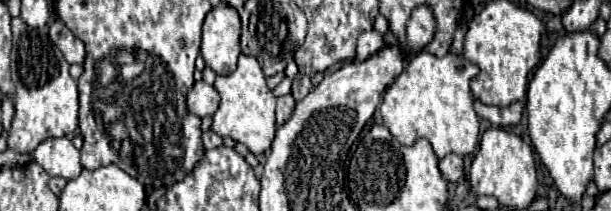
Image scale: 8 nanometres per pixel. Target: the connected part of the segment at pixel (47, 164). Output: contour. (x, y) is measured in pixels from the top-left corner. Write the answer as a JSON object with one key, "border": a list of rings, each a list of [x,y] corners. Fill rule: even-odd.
{"border":[[[68,137],[42,141],[34,151],[34,161],[38,165],[42,165],[48,175],[52,175],[52,177],[62,175],[68,181],[76,179],[82,171],[80,153]]]}

